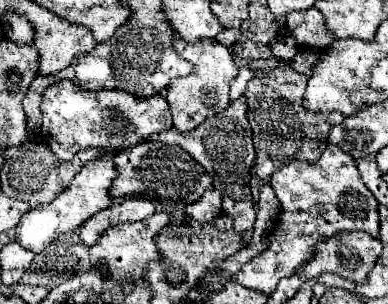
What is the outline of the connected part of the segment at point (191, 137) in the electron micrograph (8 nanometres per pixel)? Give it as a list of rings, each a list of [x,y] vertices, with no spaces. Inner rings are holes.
[[[242,96],[240,102],[234,104],[230,102],[230,106],[224,112],[210,116],[192,132],[176,132],[176,128],[170,128],[168,132],[158,132],[156,136],[148,136],[148,140],[152,142],[160,140],[164,144],[182,146],[190,156],[194,156],[196,162],[200,162],[204,170],[214,178],[216,190],[222,192],[222,208],[226,216],[234,218],[234,230],[238,234],[246,234],[254,228],[256,220],[250,194],[250,168],[254,162],[254,146],[252,146],[252,128],[246,118],[246,98]],[[234,104],[242,104],[240,110],[232,110]]]

